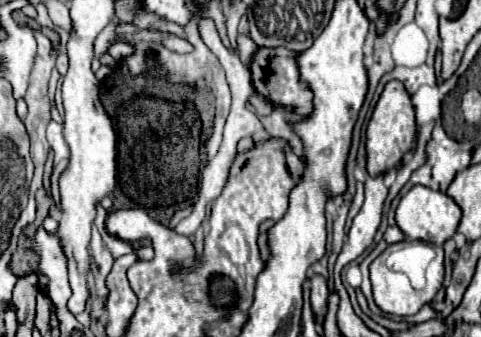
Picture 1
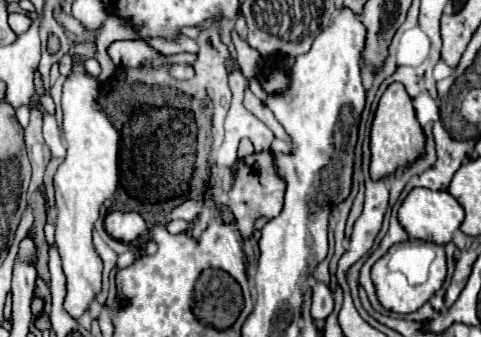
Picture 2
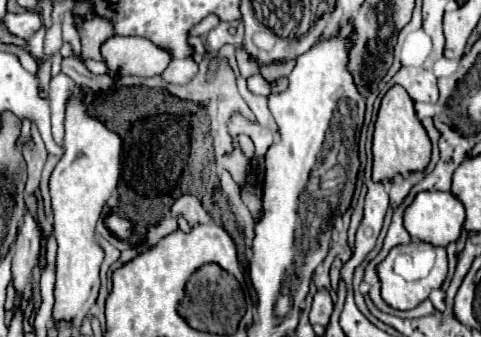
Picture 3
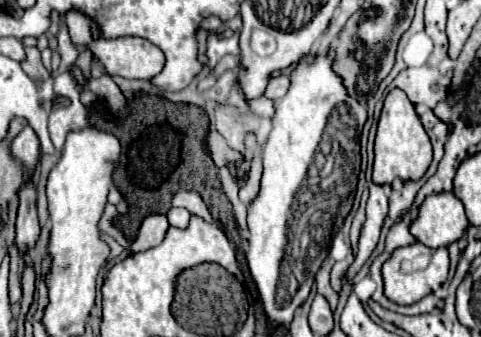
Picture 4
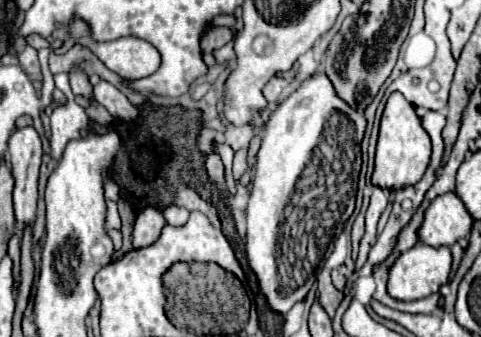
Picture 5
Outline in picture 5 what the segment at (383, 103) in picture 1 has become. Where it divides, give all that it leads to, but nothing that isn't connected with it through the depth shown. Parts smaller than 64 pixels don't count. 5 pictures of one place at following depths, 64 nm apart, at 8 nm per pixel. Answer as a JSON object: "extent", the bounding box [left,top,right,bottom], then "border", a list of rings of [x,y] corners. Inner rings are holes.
{"extent":[372,92,432,188],"border":[[[392,92],[388,96],[382,122],[380,122],[372,184],[380,188],[396,188],[396,186],[402,188],[402,186],[416,184],[424,176],[430,164],[430,154],[432,154],[430,136],[422,128],[422,122],[418,122],[414,106],[400,92]]]}

